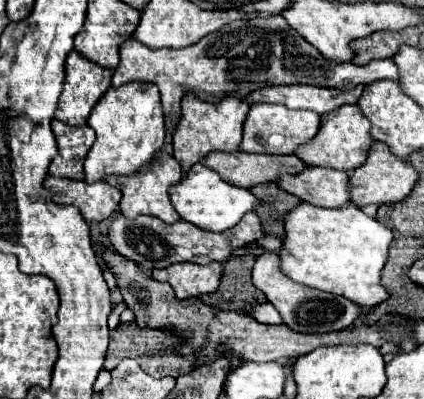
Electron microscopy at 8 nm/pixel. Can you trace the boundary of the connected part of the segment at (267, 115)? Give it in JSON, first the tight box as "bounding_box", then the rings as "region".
{"bounding_box":[240,103,320,155],"region":[[[254,103],[248,111],[248,117],[244,121],[244,135],[240,149],[246,153],[280,153],[288,155],[294,153],[298,145],[308,143],[320,127],[320,115],[314,111],[292,111],[284,105],[272,105],[272,103]]]}

